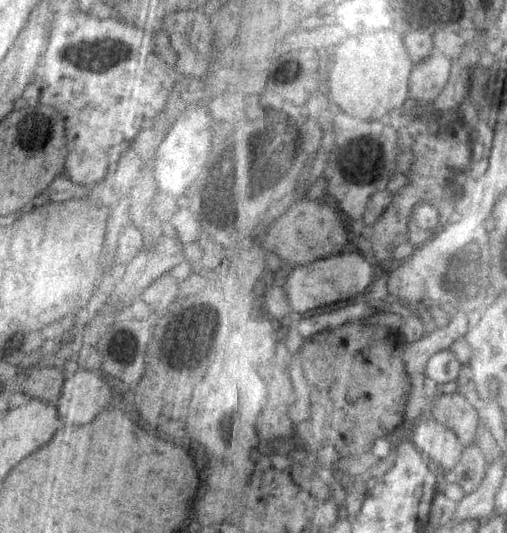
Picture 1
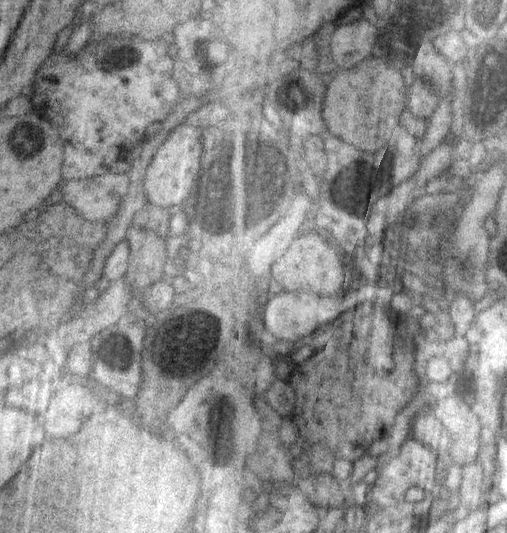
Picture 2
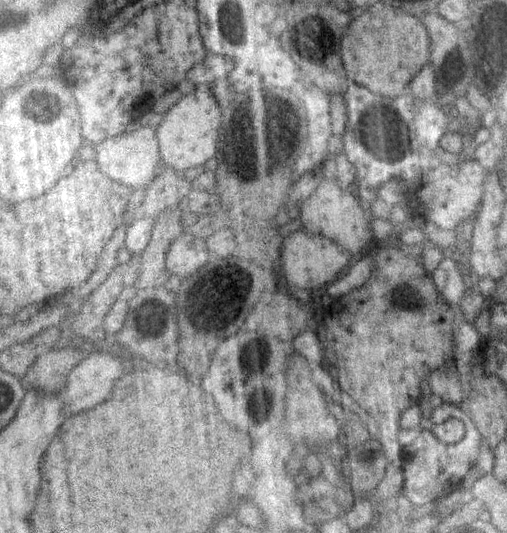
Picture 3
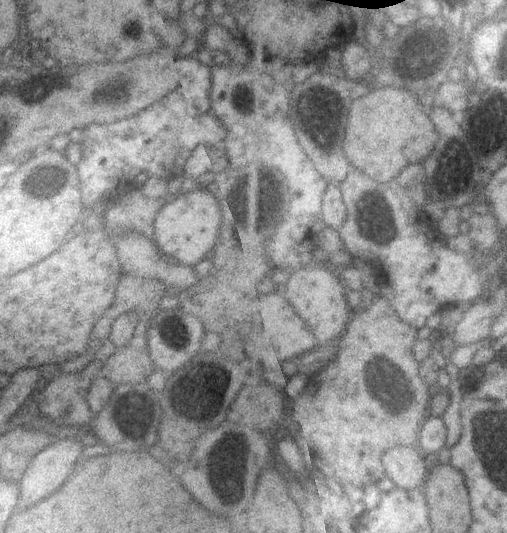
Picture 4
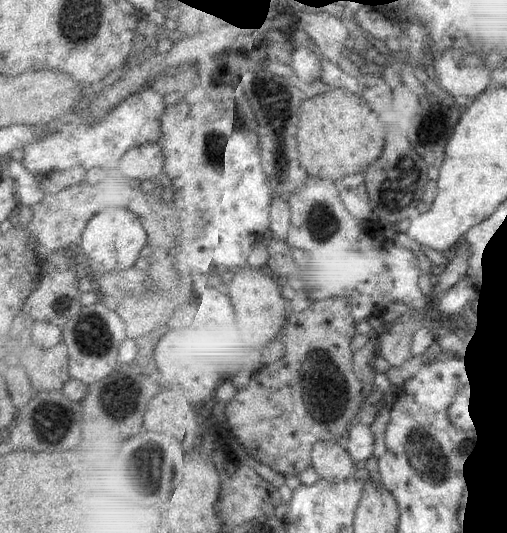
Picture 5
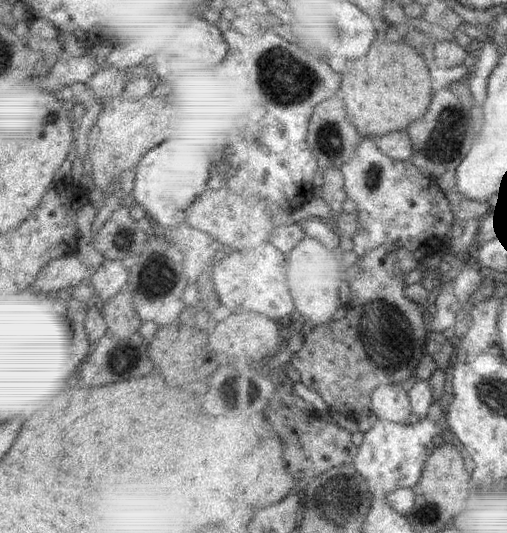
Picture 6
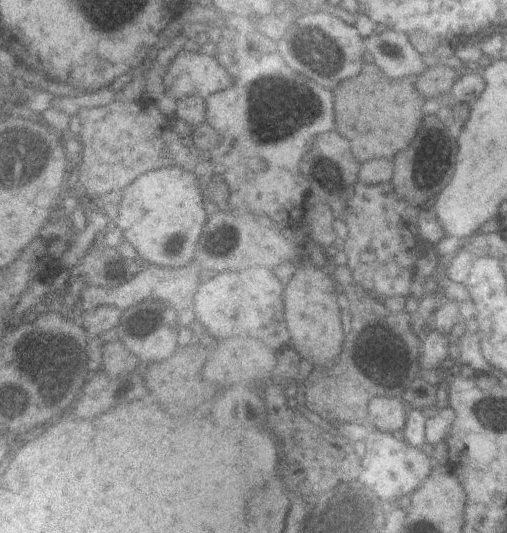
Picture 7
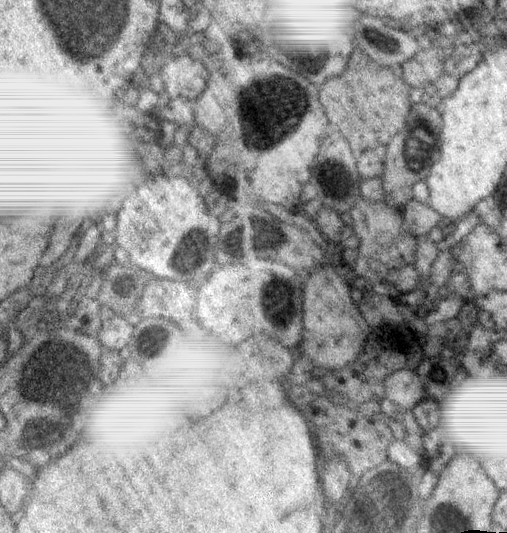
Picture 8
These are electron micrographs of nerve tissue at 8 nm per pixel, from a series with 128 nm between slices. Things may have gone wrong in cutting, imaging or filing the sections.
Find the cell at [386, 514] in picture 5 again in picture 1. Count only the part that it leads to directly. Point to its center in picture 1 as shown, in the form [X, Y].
[458, 411]

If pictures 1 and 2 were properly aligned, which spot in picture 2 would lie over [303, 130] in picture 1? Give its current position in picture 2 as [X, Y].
[299, 155]

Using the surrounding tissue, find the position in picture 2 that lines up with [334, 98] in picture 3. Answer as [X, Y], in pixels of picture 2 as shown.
[315, 155]

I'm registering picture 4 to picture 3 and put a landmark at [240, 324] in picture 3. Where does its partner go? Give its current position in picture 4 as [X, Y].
[221, 413]

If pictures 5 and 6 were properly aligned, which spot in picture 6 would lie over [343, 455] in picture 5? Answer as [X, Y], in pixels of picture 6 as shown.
[411, 402]

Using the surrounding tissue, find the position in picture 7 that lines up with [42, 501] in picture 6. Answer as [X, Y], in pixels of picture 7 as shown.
[43, 529]

